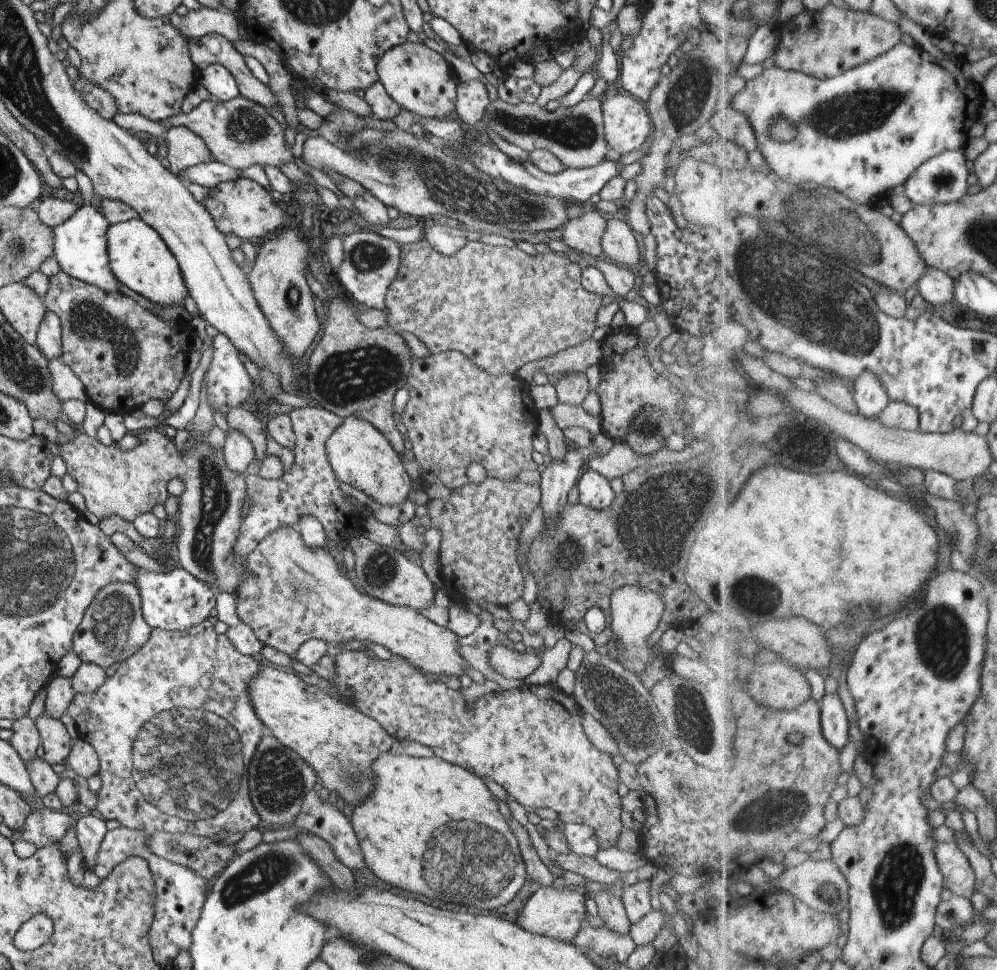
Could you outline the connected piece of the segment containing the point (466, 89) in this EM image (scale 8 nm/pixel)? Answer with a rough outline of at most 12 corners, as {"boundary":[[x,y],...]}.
{"boundary":[[479,80],[457,82],[455,114],[462,126],[481,120],[487,91]]}

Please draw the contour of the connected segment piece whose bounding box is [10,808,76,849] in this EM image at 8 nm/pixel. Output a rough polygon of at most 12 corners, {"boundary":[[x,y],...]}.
{"boundary":[[34,810],[10,840],[37,849],[58,844],[75,821],[67,813]]}

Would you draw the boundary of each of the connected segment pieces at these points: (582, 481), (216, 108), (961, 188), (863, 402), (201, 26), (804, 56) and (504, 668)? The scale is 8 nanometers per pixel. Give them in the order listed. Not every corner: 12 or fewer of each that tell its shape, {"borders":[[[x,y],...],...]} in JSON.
{"borders":[[[586,469],[577,479],[579,504],[607,508],[615,496],[609,479]],[[203,100],[161,126],[196,134],[235,170],[293,162],[281,125],[255,102]],[[963,150],[927,160],[905,185],[915,205],[962,200],[971,165]],[[873,372],[855,385],[859,413],[877,419],[890,403],[889,392]],[[225,9],[171,12],[171,26],[187,40],[219,34],[240,39],[237,19]],[[829,4],[780,26],[777,67],[837,78],[902,27]],[[497,643],[487,664],[497,675],[523,680],[541,654],[518,653]]]}

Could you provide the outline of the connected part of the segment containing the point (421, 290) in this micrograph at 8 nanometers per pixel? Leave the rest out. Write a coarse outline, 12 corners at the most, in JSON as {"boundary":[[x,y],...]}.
{"boundary":[[401,245],[387,324],[487,374],[591,339],[557,246]]}

